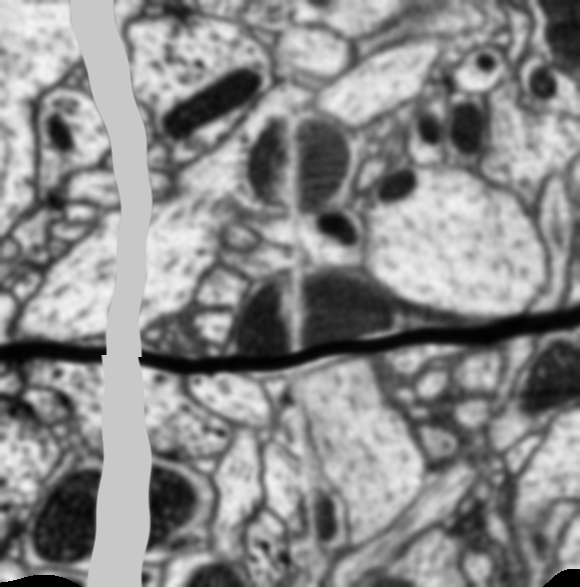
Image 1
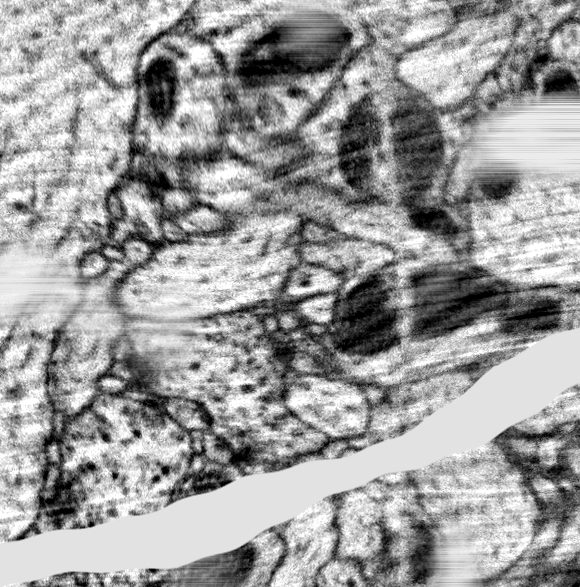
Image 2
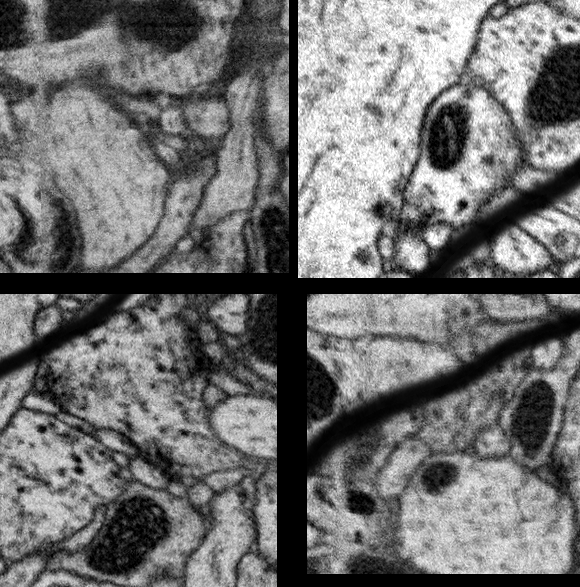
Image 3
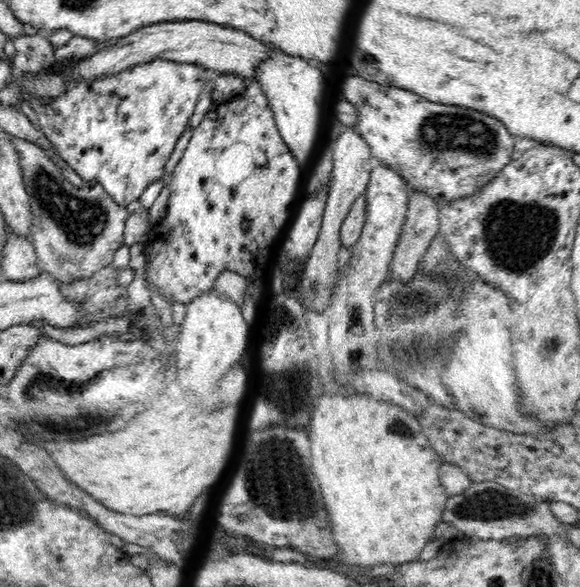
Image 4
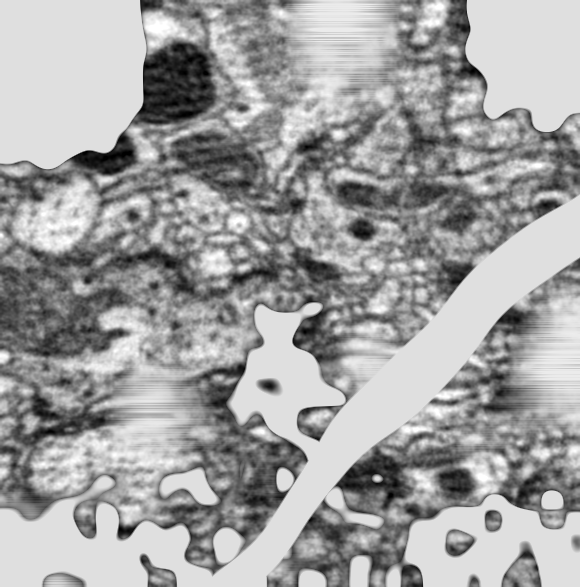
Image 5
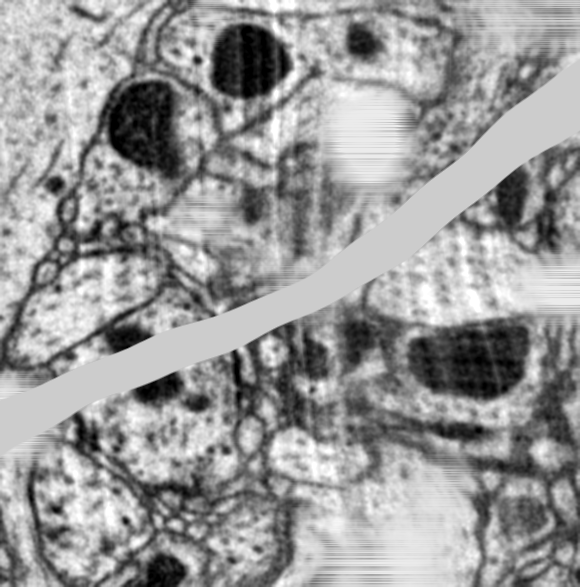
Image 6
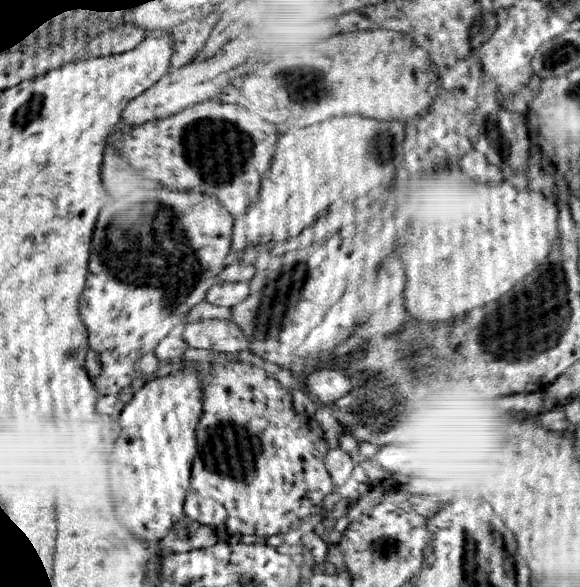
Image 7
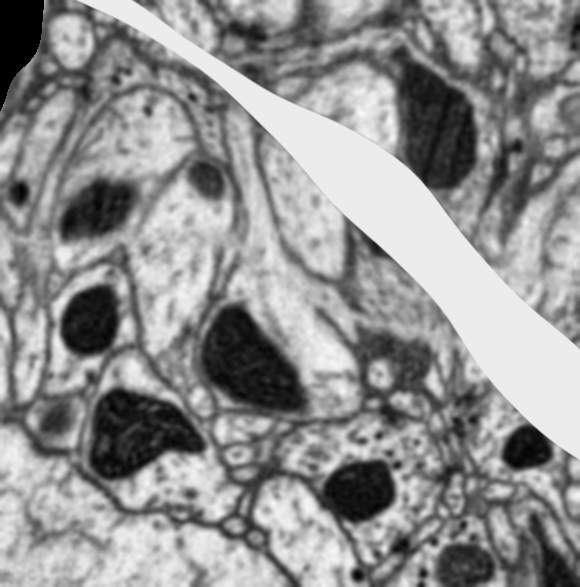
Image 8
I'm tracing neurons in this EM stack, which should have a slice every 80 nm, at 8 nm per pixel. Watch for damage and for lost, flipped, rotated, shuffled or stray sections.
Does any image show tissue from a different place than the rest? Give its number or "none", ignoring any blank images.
5

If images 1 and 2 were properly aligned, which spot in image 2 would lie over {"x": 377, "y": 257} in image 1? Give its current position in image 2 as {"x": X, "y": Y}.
{"x": 496, "y": 252}

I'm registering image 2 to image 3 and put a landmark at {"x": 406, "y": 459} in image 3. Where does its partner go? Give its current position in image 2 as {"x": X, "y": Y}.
{"x": 458, "y": 170}

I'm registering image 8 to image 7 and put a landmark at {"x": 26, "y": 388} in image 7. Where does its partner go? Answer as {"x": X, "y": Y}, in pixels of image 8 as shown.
{"x": 159, "y": 583}

